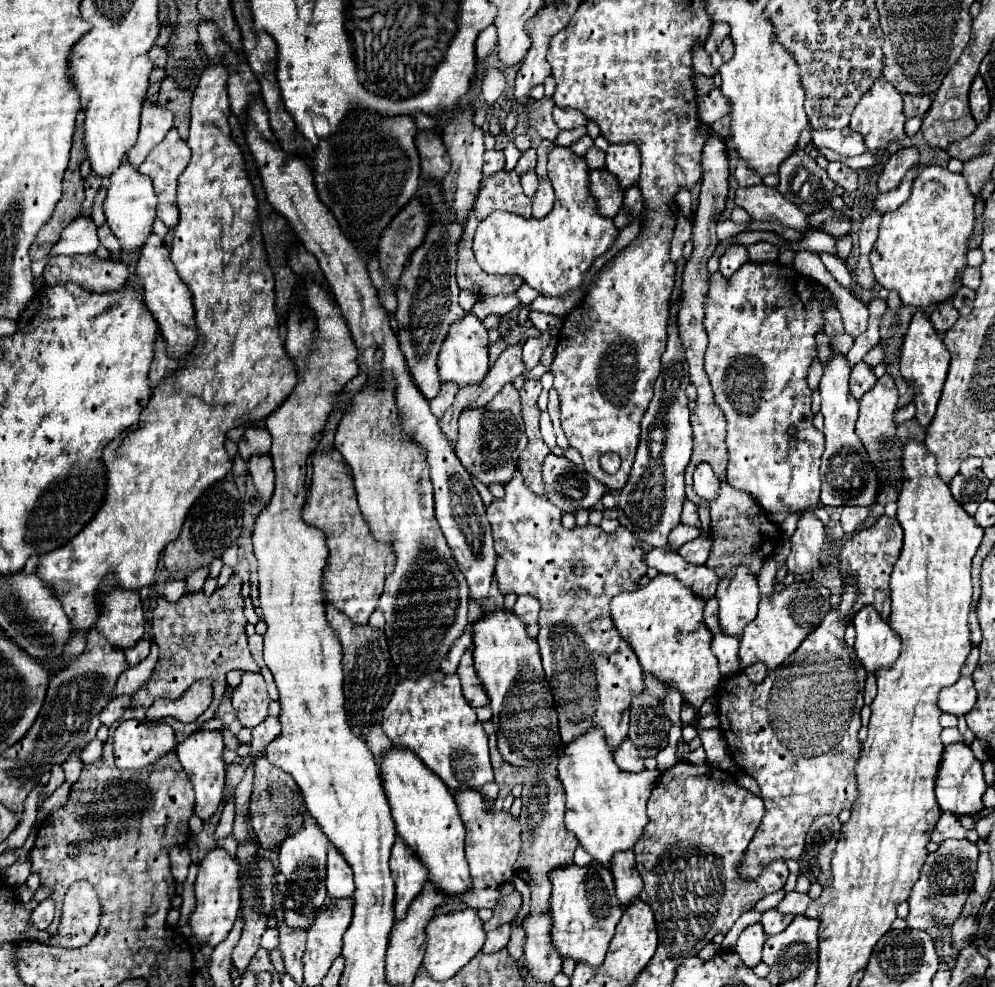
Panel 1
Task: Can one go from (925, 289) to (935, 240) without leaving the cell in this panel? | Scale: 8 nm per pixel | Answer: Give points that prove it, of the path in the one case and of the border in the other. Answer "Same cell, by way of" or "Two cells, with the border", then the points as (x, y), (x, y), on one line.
Same cell, by way of (938, 272), (935, 254)

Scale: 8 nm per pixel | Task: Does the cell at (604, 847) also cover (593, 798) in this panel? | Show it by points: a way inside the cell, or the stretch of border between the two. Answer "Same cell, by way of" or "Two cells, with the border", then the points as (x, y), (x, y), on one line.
Same cell, by way of (608, 823)

